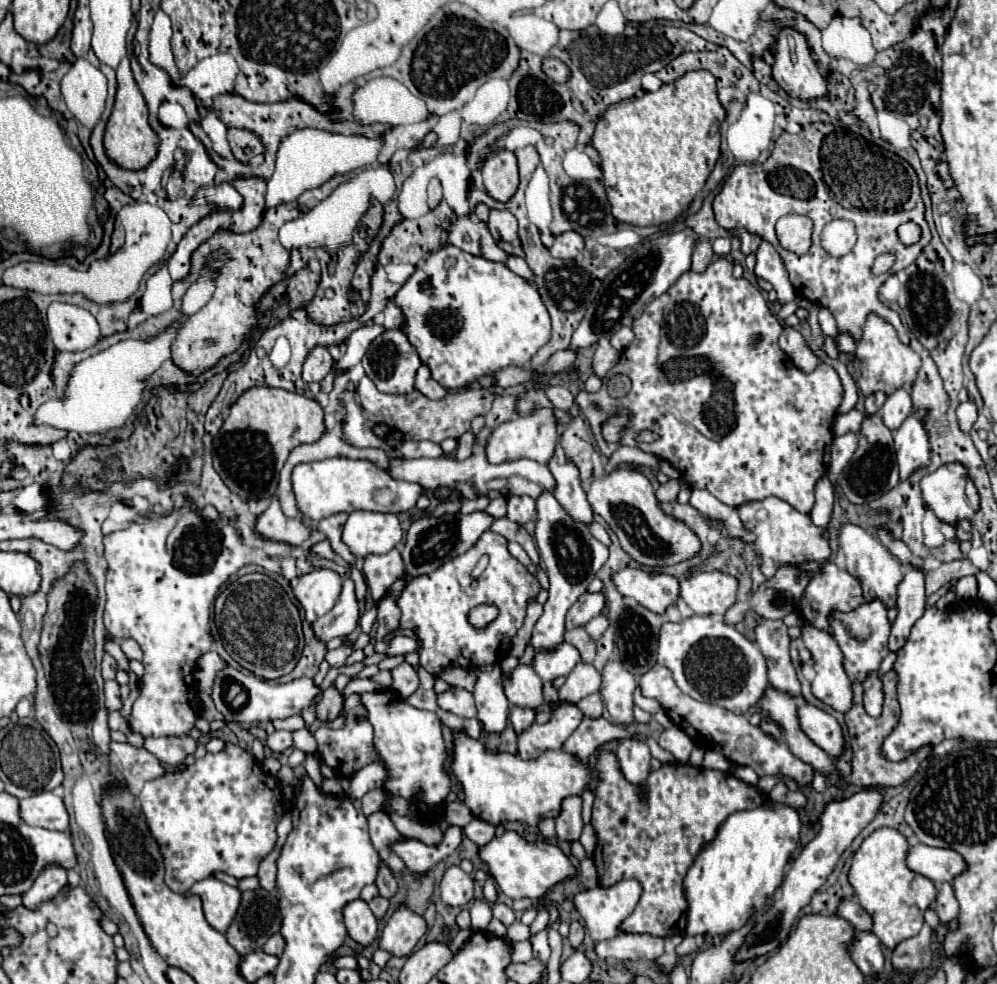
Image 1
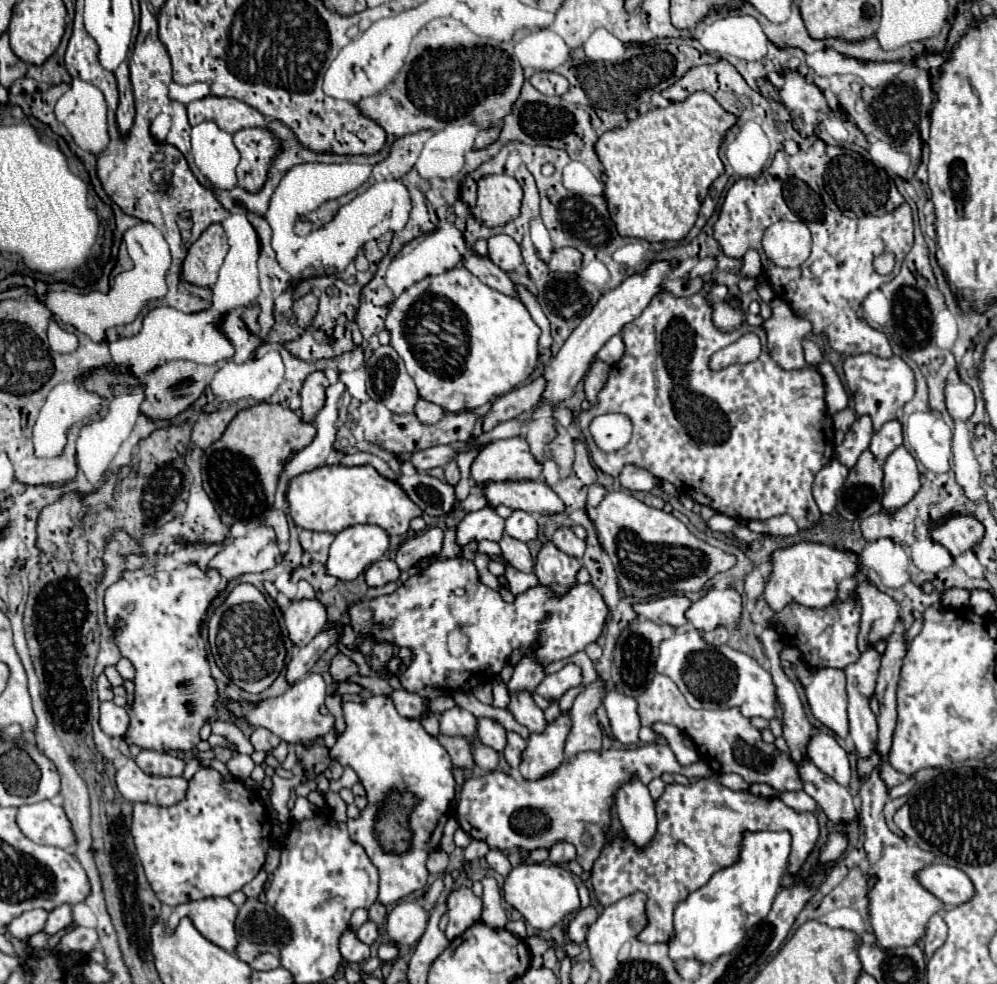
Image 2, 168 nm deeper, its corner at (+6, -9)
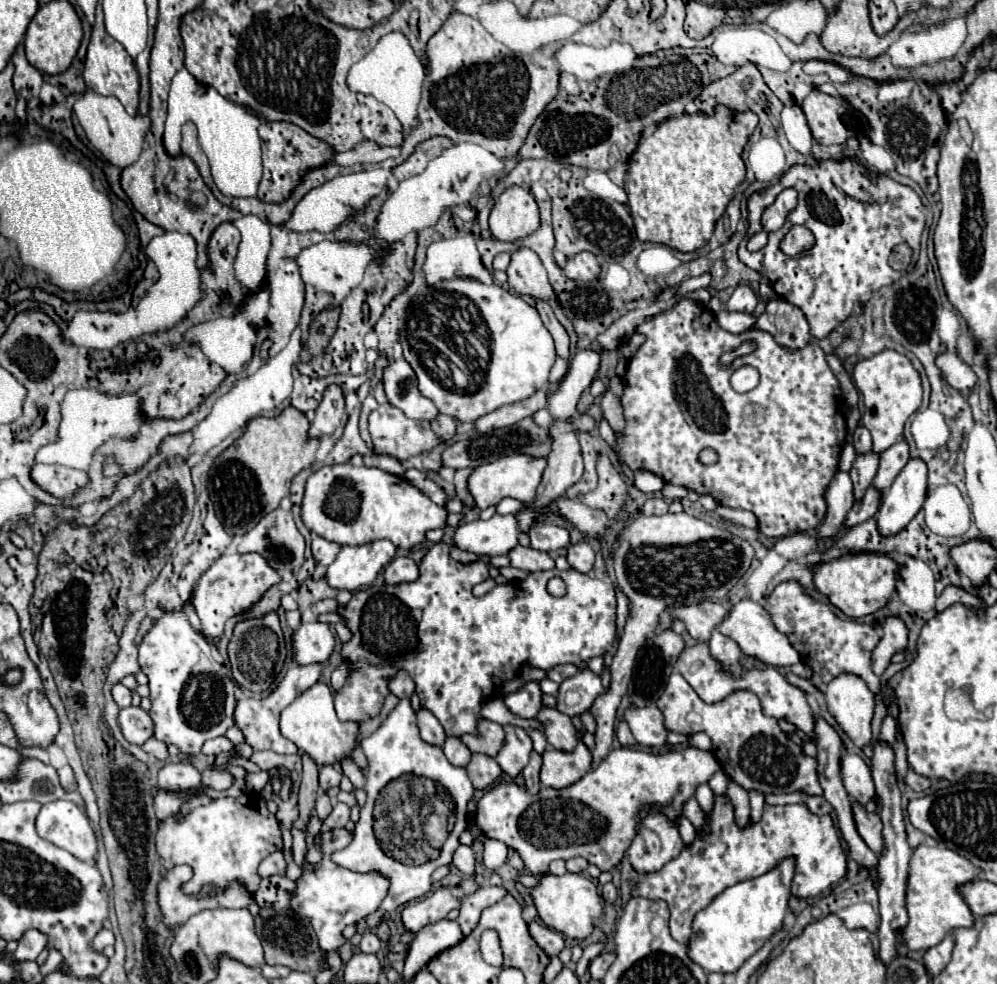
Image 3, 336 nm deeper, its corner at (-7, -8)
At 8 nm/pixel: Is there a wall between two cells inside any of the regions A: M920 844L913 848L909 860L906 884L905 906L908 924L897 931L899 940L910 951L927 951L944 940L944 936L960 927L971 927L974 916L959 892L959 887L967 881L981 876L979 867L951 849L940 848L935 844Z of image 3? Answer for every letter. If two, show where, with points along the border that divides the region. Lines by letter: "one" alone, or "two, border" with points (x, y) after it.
A: one

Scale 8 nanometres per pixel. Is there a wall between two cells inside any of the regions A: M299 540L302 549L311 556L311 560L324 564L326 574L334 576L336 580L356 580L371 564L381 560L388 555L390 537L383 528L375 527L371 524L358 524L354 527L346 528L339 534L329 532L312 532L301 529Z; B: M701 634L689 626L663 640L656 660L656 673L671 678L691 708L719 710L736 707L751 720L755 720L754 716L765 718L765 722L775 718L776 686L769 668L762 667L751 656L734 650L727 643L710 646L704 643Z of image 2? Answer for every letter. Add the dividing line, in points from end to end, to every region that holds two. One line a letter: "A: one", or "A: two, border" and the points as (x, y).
A: two, border (335, 535), (328, 547), (325, 564)
B: one

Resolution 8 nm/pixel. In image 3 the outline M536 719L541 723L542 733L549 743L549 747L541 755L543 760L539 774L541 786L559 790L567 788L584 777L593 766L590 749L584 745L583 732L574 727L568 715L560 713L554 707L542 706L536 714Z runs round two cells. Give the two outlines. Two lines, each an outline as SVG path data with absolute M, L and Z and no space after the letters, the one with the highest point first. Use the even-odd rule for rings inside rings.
M544 705L536 714L536 719L542 725L542 733L549 746L561 751L573 751L576 748L577 729L568 715L560 713L554 707Z
M577 730L577 739L573 751L561 751L549 746L541 755L543 763L539 779L543 788L567 788L591 770L592 755L590 749L584 745L583 732L580 730Z

